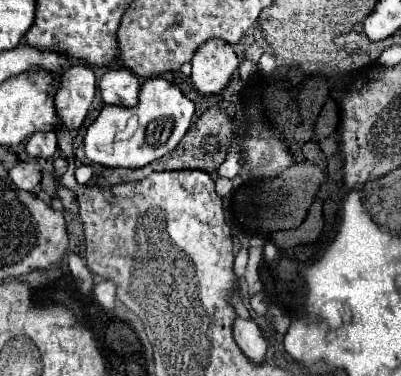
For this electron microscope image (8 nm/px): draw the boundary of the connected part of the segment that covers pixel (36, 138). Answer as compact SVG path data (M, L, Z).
M44 131L44 133L34 133L26 141L26 153L36 159L50 159L58 149L58 139L54 131Z

